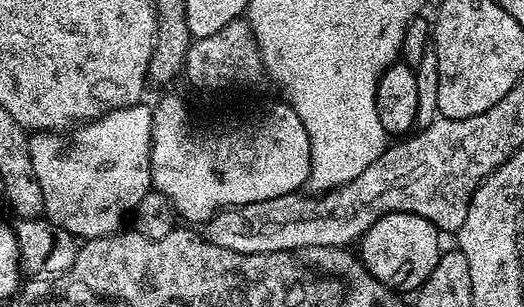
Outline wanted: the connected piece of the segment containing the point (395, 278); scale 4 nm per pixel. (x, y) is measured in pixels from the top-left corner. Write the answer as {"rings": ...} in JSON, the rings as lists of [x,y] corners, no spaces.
{"rings":[[[391,209],[386,213],[388,215],[383,215],[368,225],[367,232],[359,243],[358,258],[367,272],[384,285],[392,288],[399,287],[402,283],[418,285],[435,268],[440,257],[440,232],[430,219],[415,215],[412,211]]]}

